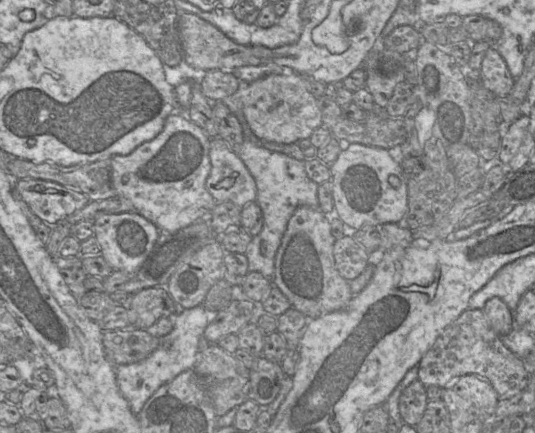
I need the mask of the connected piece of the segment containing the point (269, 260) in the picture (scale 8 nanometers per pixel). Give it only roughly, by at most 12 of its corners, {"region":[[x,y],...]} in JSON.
{"region":[[246,139],[236,154],[264,218],[244,253],[272,280],[291,216],[319,208],[303,161]]}

